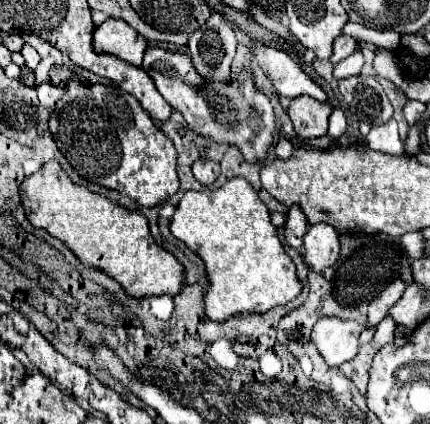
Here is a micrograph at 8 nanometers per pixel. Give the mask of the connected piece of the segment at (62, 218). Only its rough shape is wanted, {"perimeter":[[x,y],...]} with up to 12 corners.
{"perimeter":[[56,160],[20,184],[26,216],[130,296],[176,296],[186,270],[146,216]]}

